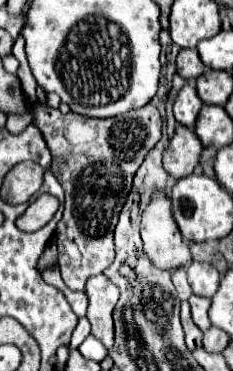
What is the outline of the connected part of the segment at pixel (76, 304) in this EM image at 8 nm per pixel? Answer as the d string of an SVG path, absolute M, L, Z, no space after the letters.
M62 287L62 291L64 291L64 295L66 295L68 303L72 305L74 313L76 313L78 317L86 315L86 307L88 307L88 297L86 297L86 293L78 293L78 291L70 291L68 287Z

